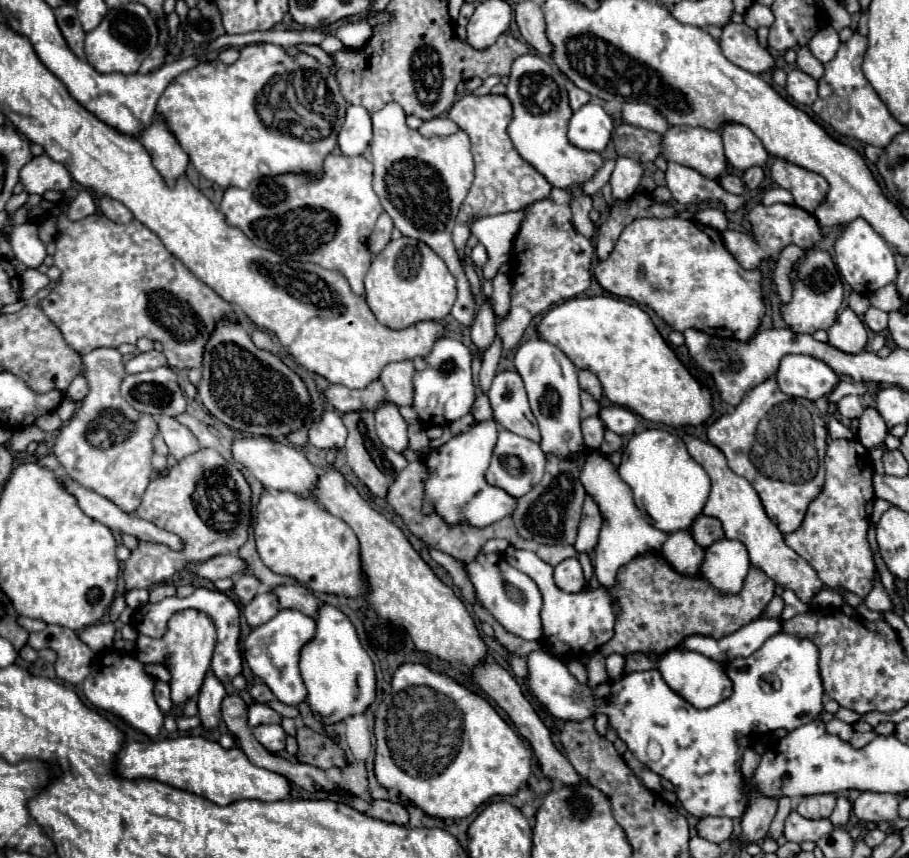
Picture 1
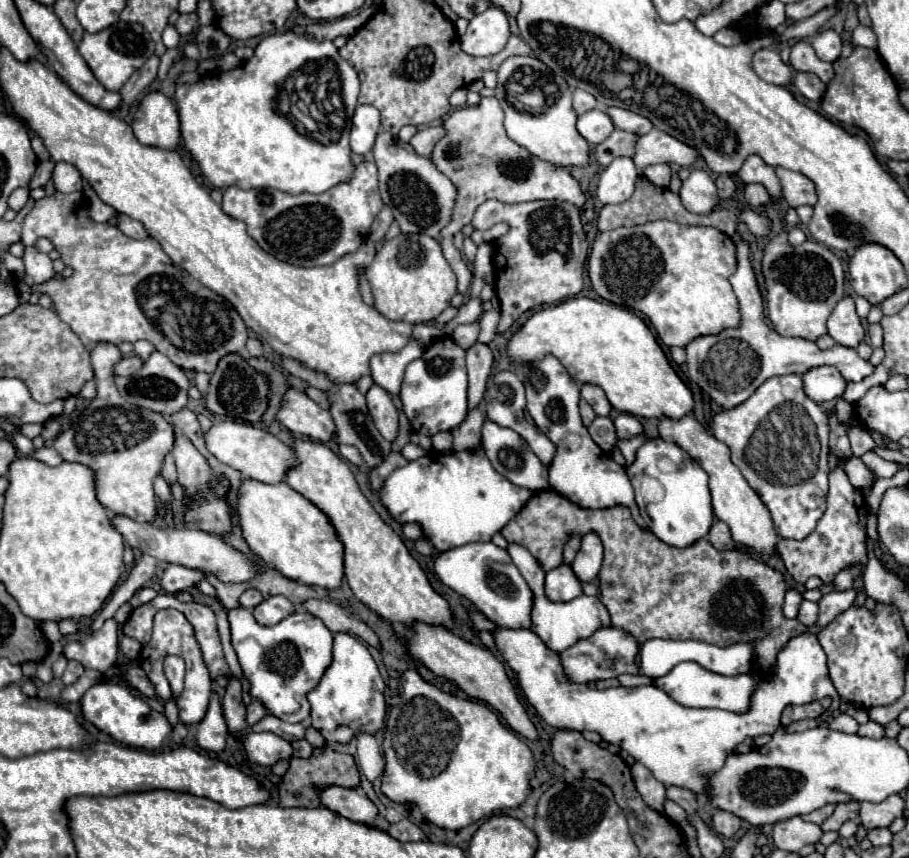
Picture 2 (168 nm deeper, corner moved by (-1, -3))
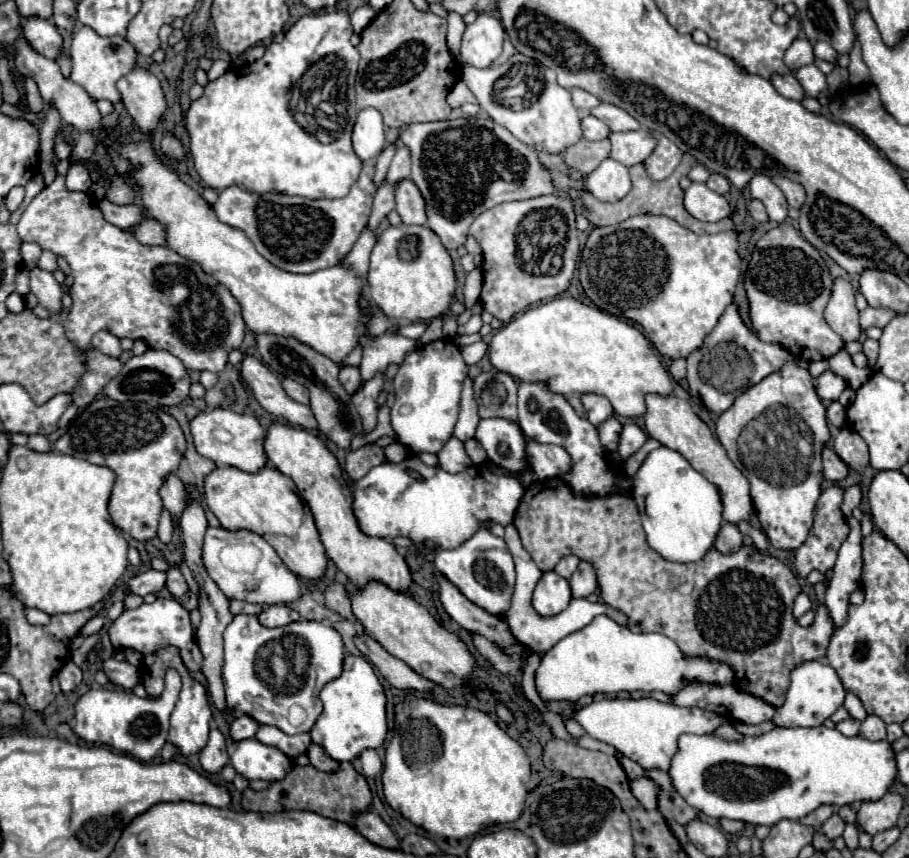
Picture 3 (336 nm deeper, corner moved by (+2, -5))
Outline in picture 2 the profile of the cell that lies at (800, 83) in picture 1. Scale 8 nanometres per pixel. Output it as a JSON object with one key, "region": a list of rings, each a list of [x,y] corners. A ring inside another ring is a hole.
{"region":[[[797,72],[793,78],[793,84],[799,88],[799,92],[807,98],[807,100],[821,100],[823,92],[825,92],[825,84],[819,80],[819,76],[811,74],[811,72]]]}

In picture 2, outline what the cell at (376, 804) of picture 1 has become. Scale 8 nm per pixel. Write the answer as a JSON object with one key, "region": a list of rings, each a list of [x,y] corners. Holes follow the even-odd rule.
{"region":[[[403,820],[399,824],[391,824],[387,830],[395,840],[399,842],[419,842],[419,840],[427,840],[427,836],[421,832],[421,828],[417,828],[411,820]]]}

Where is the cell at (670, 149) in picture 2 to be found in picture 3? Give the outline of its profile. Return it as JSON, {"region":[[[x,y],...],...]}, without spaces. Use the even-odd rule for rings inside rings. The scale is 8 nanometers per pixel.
{"region":[[[646,128],[636,132],[616,132],[610,134],[610,140],[612,140],[610,158],[622,162],[624,166],[640,164],[656,150],[656,138]]]}

